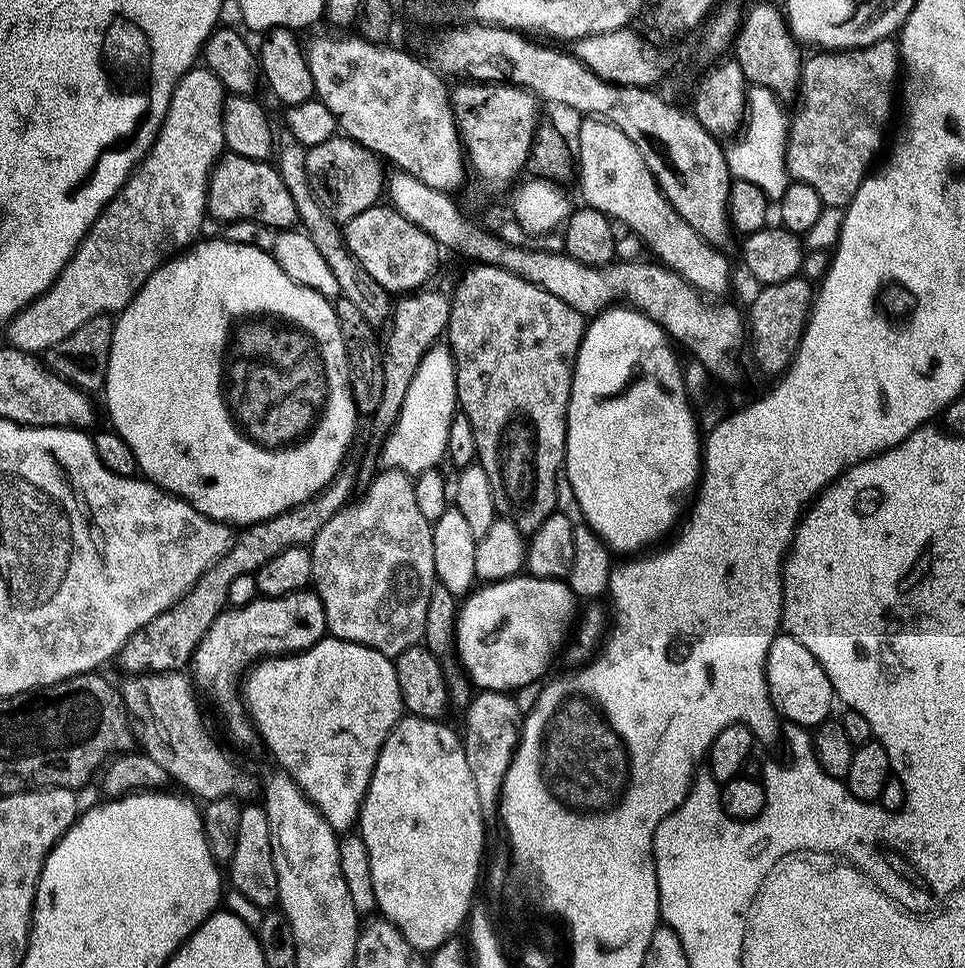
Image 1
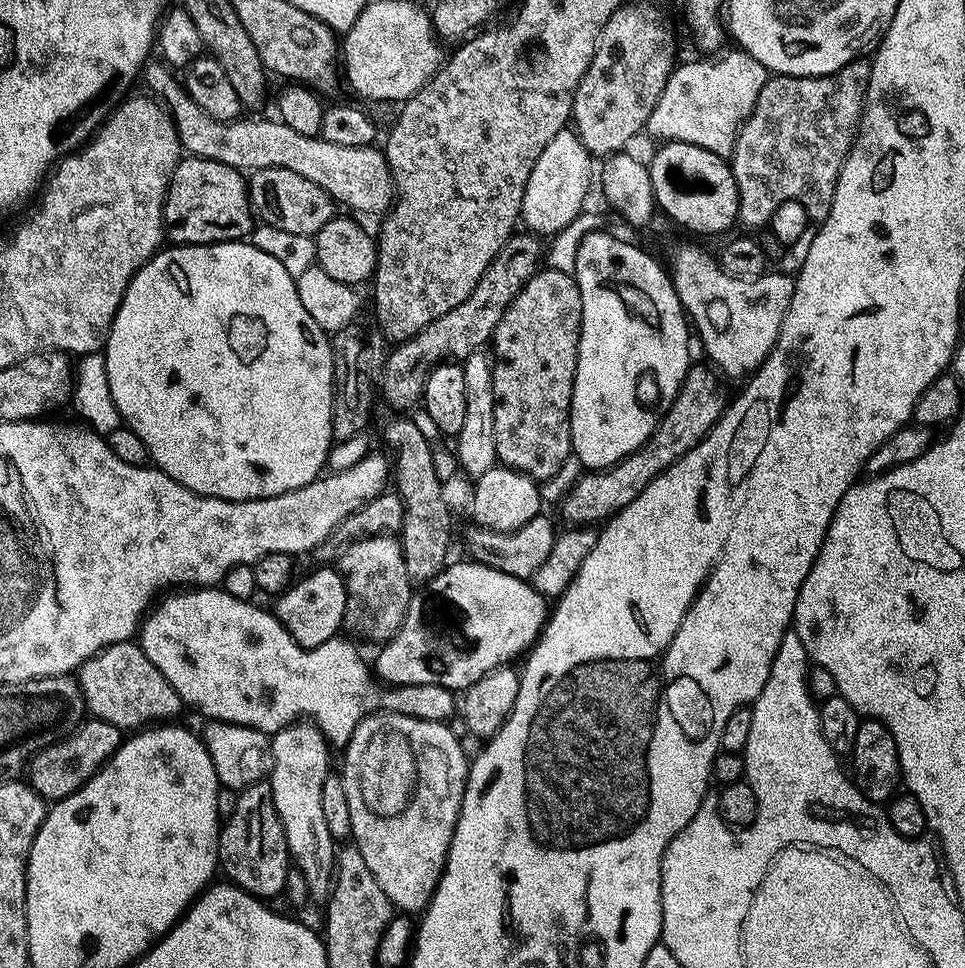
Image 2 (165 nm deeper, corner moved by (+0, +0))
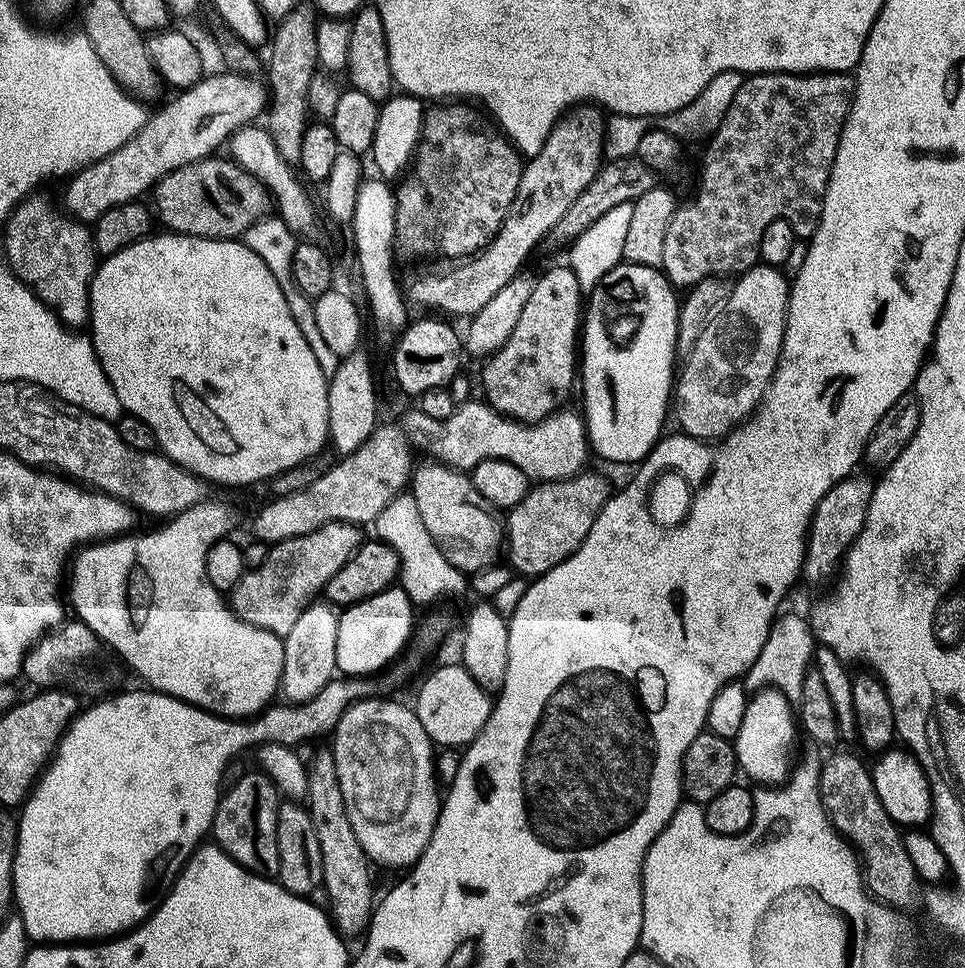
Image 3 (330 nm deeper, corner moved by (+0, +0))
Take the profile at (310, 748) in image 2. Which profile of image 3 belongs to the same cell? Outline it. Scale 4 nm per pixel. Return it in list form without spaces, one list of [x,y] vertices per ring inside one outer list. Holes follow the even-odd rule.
[[[327,602],[309,604],[298,622],[290,629],[290,634],[283,637],[284,665],[280,687],[285,701],[302,704],[305,700],[314,698],[337,675],[336,655],[334,646],[338,642],[338,612]]]

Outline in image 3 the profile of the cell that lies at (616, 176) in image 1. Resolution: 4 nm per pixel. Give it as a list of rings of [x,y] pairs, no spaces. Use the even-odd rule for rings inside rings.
[[[760,262],[743,273],[737,279],[740,281],[731,285],[727,300],[704,327],[702,338],[698,338],[694,350],[683,361],[684,368],[682,364],[674,384],[674,416],[684,427],[681,428],[683,435],[693,436],[695,440],[719,441],[732,429],[740,427],[764,399],[780,361],[784,324],[788,320],[790,284],[780,272],[783,271],[779,267]]]

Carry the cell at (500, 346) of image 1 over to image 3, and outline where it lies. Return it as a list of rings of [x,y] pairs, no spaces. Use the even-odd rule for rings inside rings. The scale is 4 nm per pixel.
[[[568,266],[552,268],[544,277],[541,275],[534,286],[534,294],[530,294],[530,302],[526,302],[522,309],[518,326],[514,326],[514,334],[510,334],[504,345],[483,361],[487,403],[504,416],[523,420],[526,424],[544,420],[557,411],[567,401],[564,399],[572,388],[572,379],[578,376],[578,349],[582,344],[582,313],[585,308],[585,293],[580,291],[578,280]]]

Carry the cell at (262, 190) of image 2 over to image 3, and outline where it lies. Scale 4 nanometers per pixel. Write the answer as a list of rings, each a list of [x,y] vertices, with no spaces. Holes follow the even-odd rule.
[[[231,158],[216,159],[190,162],[166,174],[151,189],[150,204],[155,219],[159,223],[161,220],[169,233],[207,240],[235,240],[243,237],[254,222],[264,220],[268,211],[273,211],[274,197],[258,178],[242,170]]]

